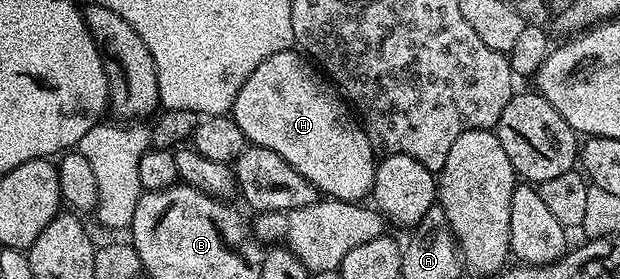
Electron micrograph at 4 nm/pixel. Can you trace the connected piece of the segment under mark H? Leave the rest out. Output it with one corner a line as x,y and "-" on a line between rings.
293,49
280,51
261,62
236,95
231,114
250,144
279,154
318,192
349,202
358,202
372,192
377,155
364,127
340,92
300,52

